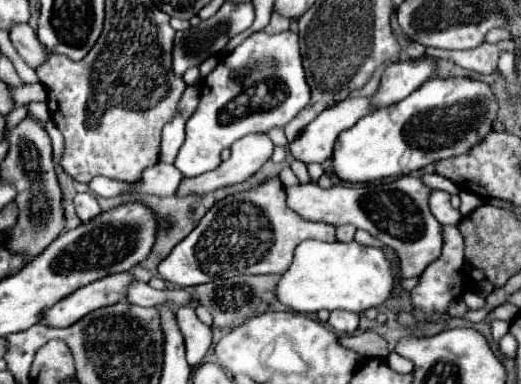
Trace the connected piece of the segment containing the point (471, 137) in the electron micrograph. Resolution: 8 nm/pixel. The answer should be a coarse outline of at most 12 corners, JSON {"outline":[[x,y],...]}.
{"outline":[[429,79],[345,129],[333,173],[409,175],[469,151],[491,87]]}

